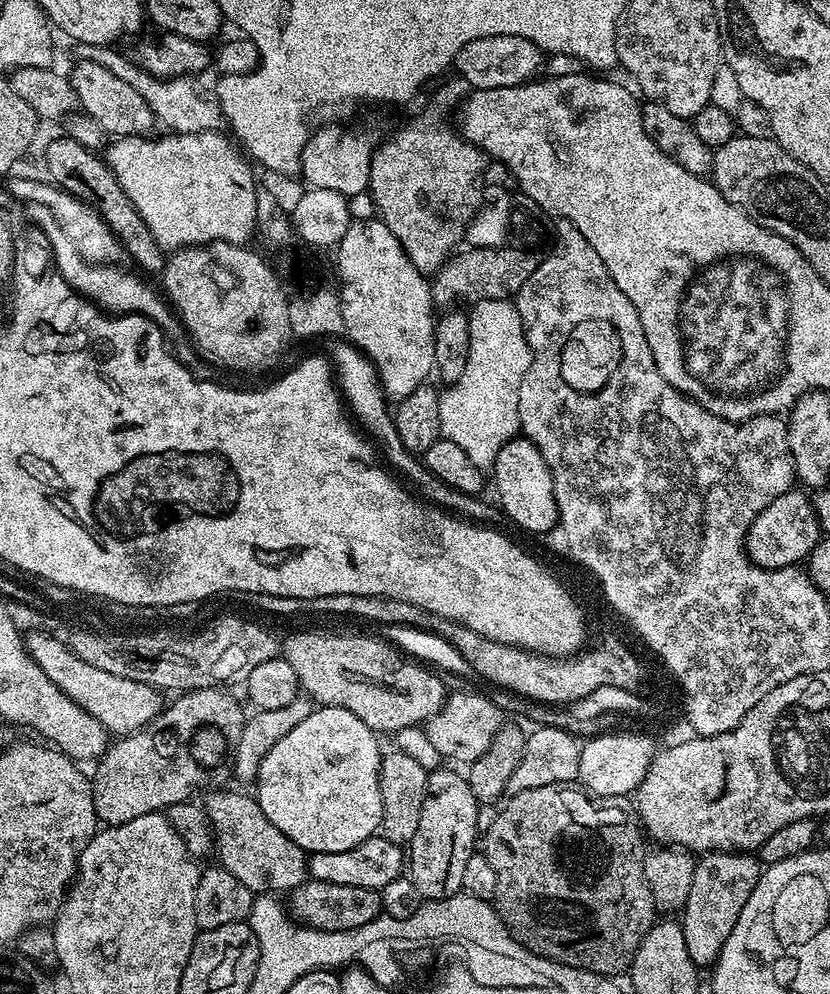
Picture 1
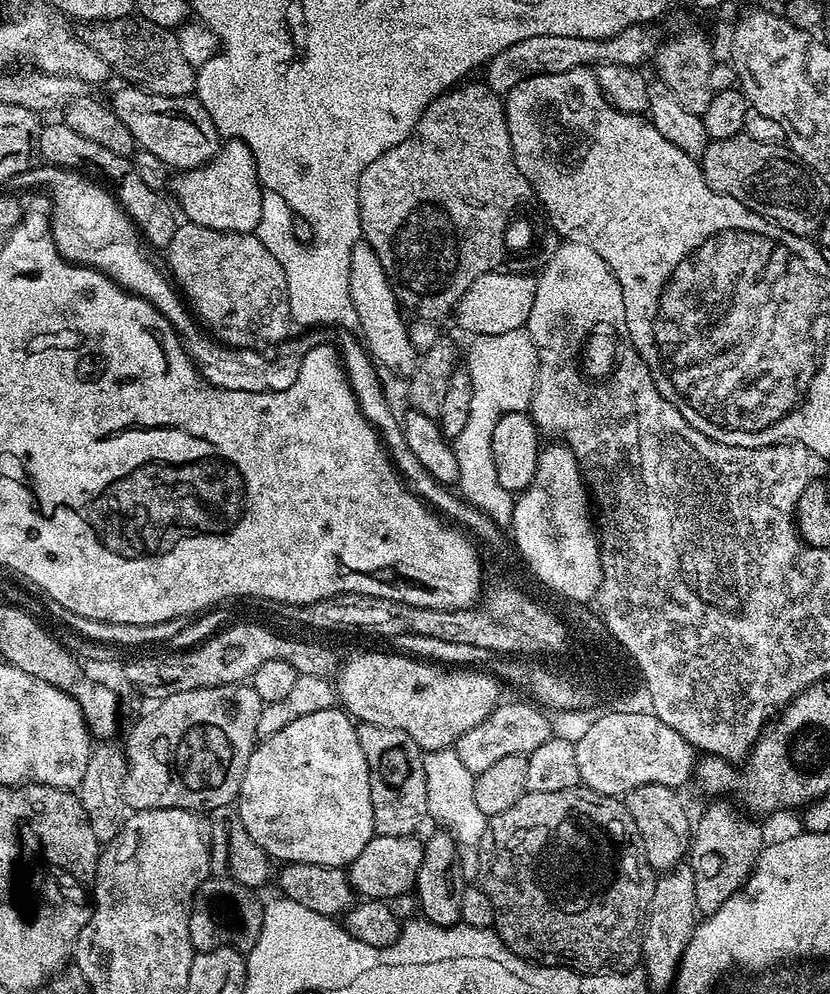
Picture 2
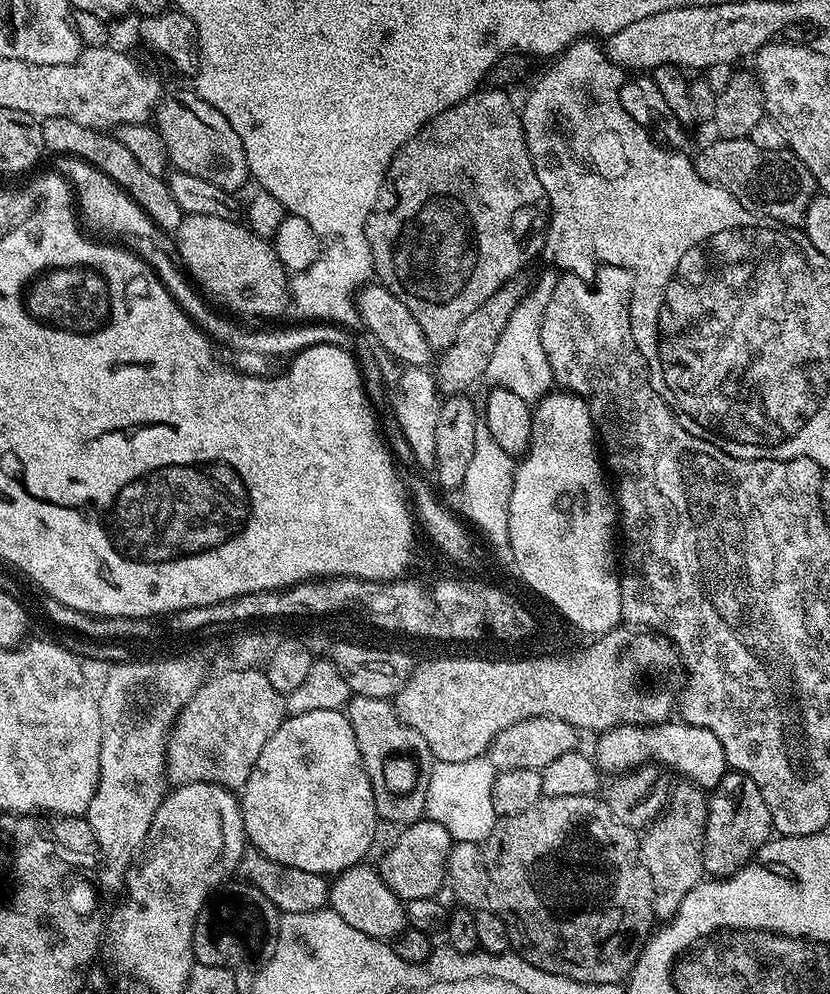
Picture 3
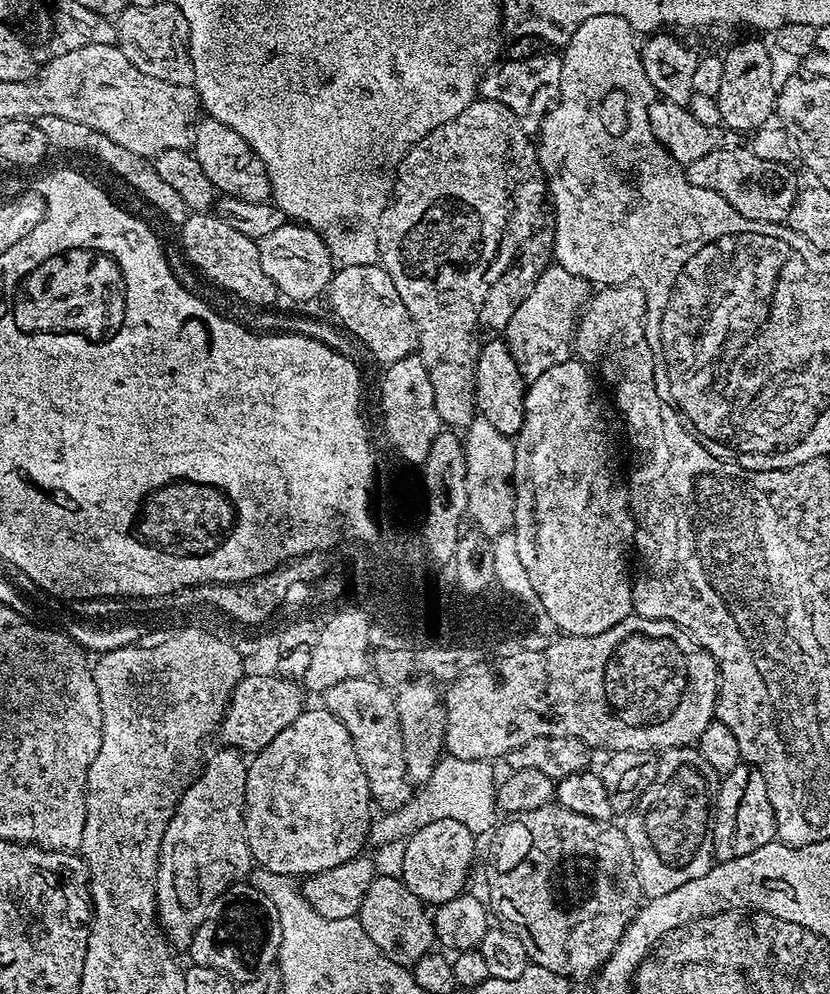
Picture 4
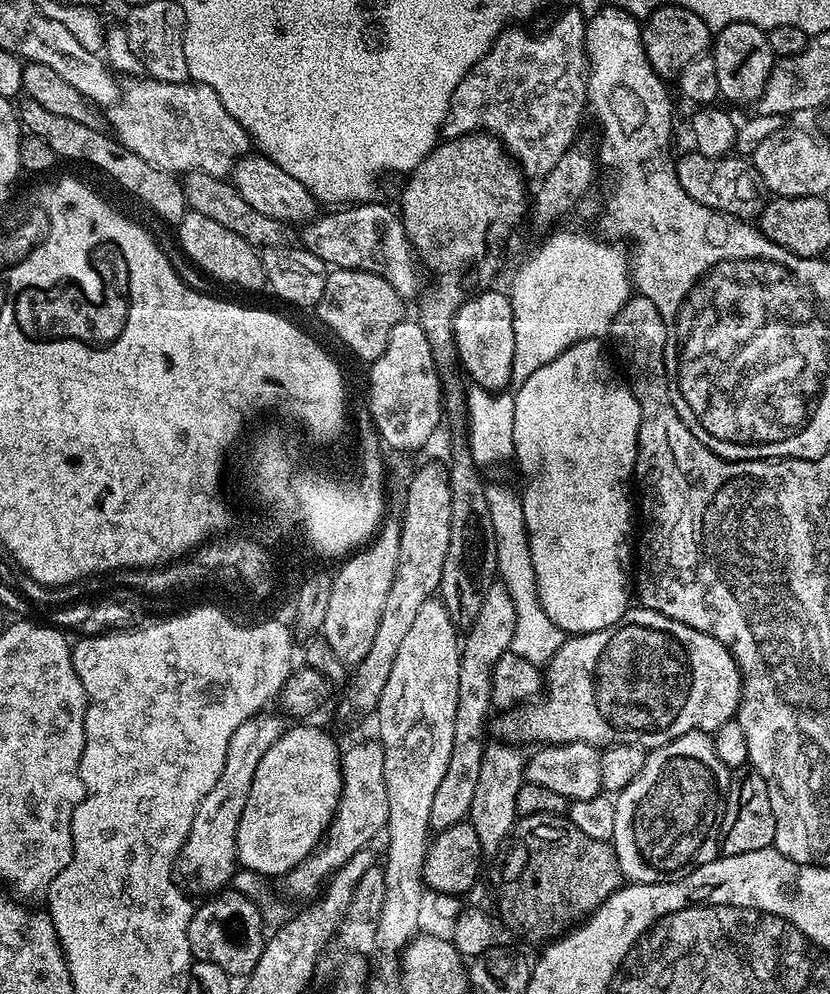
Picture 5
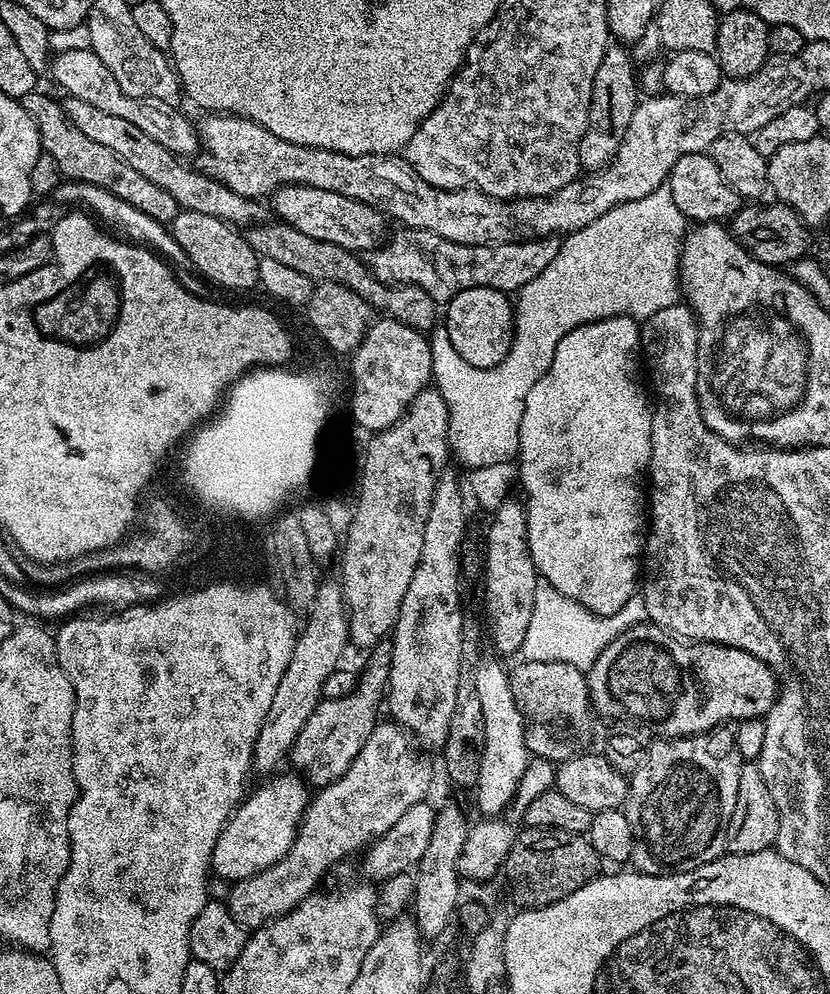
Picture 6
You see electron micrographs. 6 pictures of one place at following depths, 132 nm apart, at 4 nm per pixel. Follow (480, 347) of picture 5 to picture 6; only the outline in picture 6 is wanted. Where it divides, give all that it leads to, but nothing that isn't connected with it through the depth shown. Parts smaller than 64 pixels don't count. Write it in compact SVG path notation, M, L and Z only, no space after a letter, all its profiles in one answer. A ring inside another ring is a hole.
M479 287L462 290L446 304L446 327L454 350L475 368L493 368L512 349L514 335L514 304L505 293L494 288Z

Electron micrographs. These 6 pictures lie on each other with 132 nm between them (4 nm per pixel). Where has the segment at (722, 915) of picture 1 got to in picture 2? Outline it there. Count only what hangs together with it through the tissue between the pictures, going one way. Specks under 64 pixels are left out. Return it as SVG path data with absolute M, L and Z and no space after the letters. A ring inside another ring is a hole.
M720 798L712 802L701 814L700 821L695 821L688 849L687 859L694 874L696 907L704 914L717 912L735 892L744 887L766 847L764 832L752 821L755 819L747 811L739 807L736 809L726 801Z

